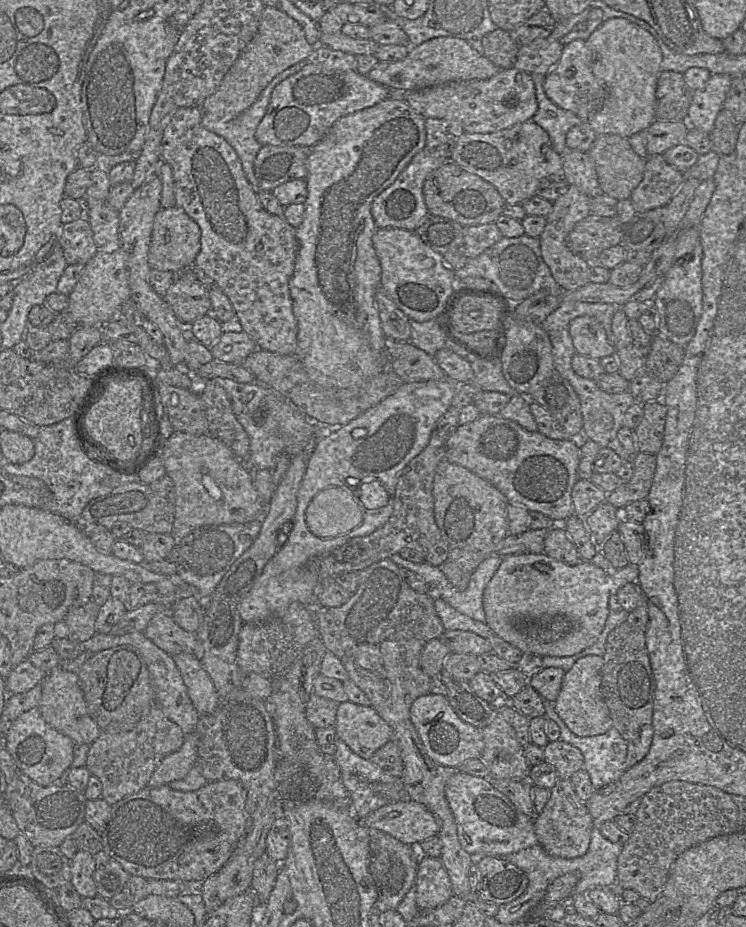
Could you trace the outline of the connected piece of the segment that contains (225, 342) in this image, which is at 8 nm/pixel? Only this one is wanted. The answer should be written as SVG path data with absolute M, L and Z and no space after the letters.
M243 330L226 331L210 348L215 360L241 364L251 353L258 349L256 342Z

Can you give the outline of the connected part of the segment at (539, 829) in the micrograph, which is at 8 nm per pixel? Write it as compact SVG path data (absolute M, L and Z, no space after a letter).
M558 779L549 790L549 798L542 811L533 819L537 844L548 854L562 858L575 858L585 854L594 825L586 802L578 798L569 779Z

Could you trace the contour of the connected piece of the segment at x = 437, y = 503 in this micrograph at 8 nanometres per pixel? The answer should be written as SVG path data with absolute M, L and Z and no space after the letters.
M444 459L433 480L434 517L450 549L463 548L483 555L495 554L497 546L509 534L507 498L487 480L467 468Z

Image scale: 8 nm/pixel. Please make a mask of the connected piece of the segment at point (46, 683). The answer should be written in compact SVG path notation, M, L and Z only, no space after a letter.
M59 666L45 675L41 686L42 696L38 708L43 719L54 729L70 737L75 744L91 745L102 730L88 713L78 674L65 671Z

